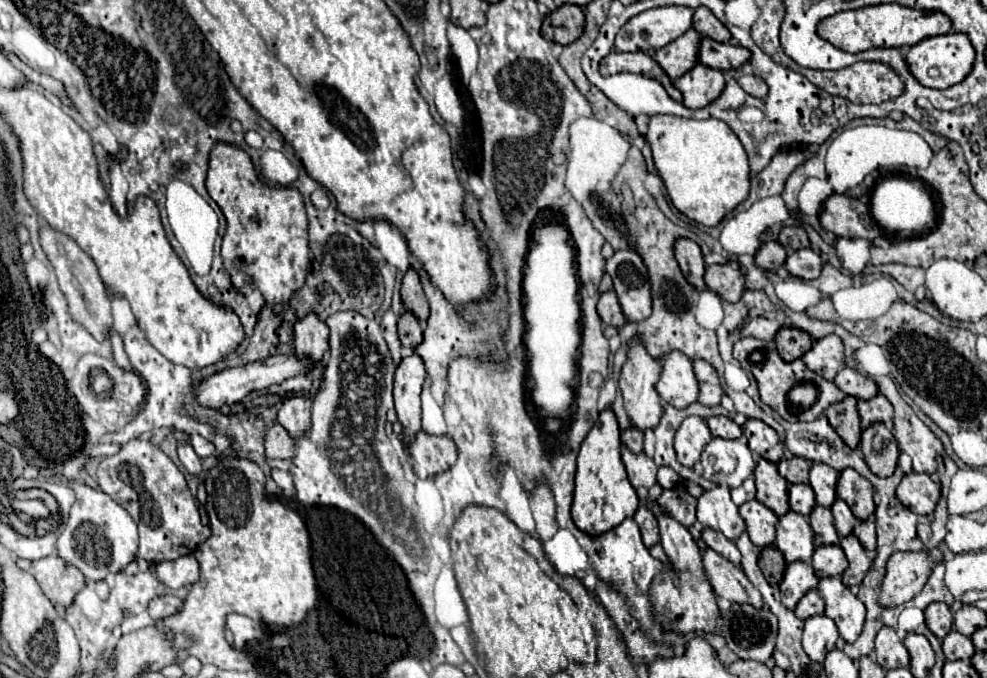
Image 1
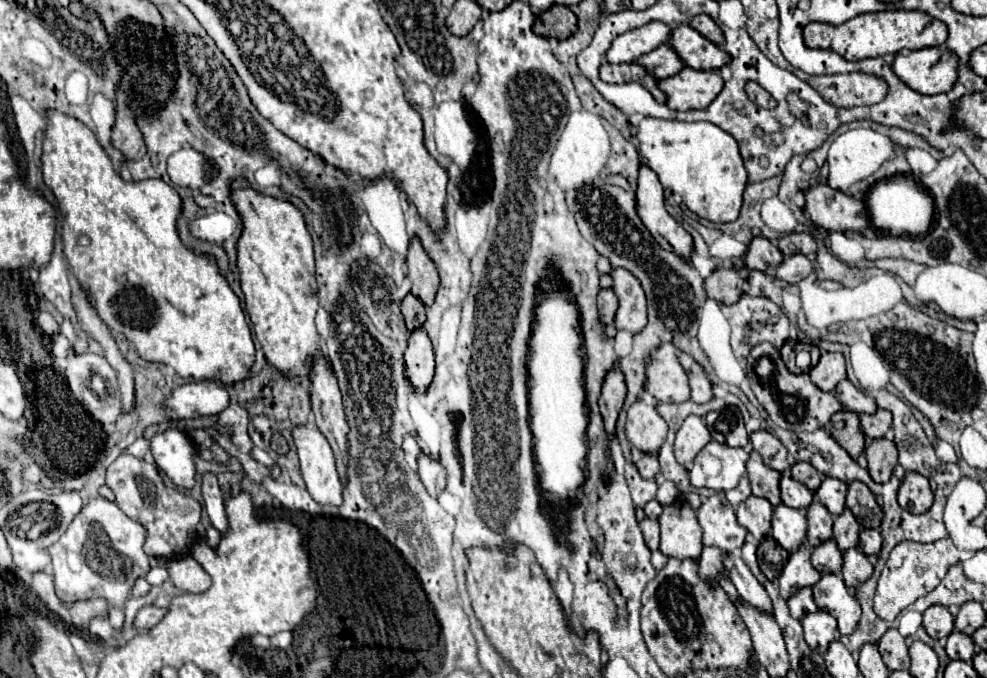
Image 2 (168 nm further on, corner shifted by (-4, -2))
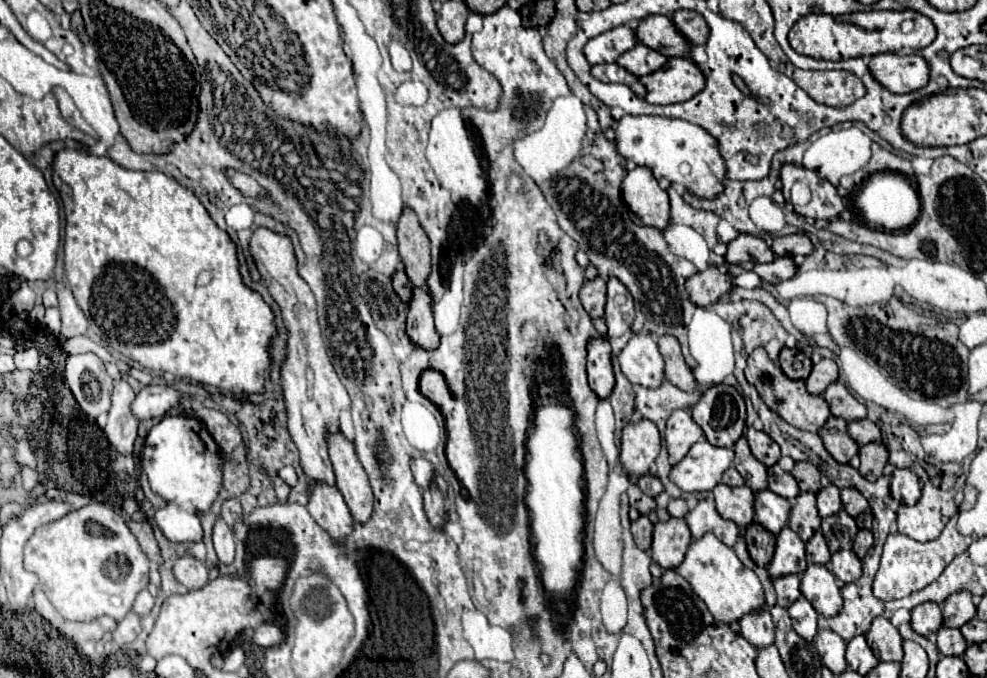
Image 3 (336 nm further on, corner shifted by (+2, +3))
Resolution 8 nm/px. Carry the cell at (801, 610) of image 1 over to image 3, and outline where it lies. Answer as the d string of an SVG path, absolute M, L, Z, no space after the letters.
M784 575L772 579L774 589L778 593L778 605L790 607L802 593L800 593L800 577L798 575Z

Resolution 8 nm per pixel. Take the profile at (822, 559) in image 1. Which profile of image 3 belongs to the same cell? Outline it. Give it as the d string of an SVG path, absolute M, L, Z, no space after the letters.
M816 531L814 537L806 543L806 557L808 563L820 563L820 565L826 565L830 561L830 551L820 531Z

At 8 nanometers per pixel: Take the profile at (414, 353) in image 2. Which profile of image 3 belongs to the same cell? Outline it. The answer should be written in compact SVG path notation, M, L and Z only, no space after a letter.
M414 287L414 291L412 291L406 333L422 349L436 349L438 347L440 335L434 325L432 297L430 297L428 287Z

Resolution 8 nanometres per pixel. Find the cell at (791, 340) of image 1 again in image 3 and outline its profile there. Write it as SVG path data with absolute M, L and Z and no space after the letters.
M782 349L780 351L780 367L790 379L806 379L812 369L812 361L798 349Z

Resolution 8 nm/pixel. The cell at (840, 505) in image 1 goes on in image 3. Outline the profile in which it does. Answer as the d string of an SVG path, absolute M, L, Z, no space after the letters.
M842 509L822 519L822 533L830 551L836 553L838 549L852 549L858 527L856 527L856 521Z

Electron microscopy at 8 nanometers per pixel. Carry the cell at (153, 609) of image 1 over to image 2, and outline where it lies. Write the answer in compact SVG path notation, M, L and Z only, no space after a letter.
M154 604L144 606L144 608L138 612L138 616L136 616L136 628L140 628L140 630L152 628L152 626L156 626L156 624L164 618L164 614L166 614L166 608L158 608L158 606L154 606Z

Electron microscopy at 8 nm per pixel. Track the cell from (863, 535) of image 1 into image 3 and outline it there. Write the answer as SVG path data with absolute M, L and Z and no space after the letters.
M866 529L858 531L858 535L856 535L856 539L854 539L854 547L852 547L854 553L856 553L860 559L864 559L866 553L870 551L870 547L872 547L872 533L866 531Z

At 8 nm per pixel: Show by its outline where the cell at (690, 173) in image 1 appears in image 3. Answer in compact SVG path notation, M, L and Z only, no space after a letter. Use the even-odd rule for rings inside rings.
M624 115L620 121L616 121L614 133L618 155L622 155L624 159L632 159L636 165L650 167L656 179L666 177L670 183L682 183L688 187L688 191L706 199L712 199L718 193L722 193L726 167L718 153L716 139L708 135L702 127L682 119ZM684 165L688 175L682 175L680 171Z

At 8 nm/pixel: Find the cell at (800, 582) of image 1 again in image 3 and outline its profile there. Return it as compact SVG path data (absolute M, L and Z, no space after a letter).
M784 525L782 531L776 535L776 551L774 559L768 565L768 573L770 577L802 575L804 569L806 569L804 543L788 525Z

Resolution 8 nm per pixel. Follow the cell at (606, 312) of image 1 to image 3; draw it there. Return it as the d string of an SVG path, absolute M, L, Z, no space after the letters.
M596 277L592 281L586 281L580 289L580 301L586 313L592 319L604 317L604 307L606 307L606 281Z

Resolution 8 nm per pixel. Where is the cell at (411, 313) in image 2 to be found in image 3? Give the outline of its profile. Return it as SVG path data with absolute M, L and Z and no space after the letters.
M398 269L392 275L392 285L394 285L394 291L400 295L400 299L408 303L410 297L412 297L412 283L410 283L410 279L408 279L408 275L406 275L404 269Z

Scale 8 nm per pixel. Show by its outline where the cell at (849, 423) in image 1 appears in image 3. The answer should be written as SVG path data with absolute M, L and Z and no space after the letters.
M830 417L824 427L820 429L820 437L824 441L826 451L838 461L838 463L848 463L856 453L858 445L856 441L848 435L846 431L846 421L840 417Z

